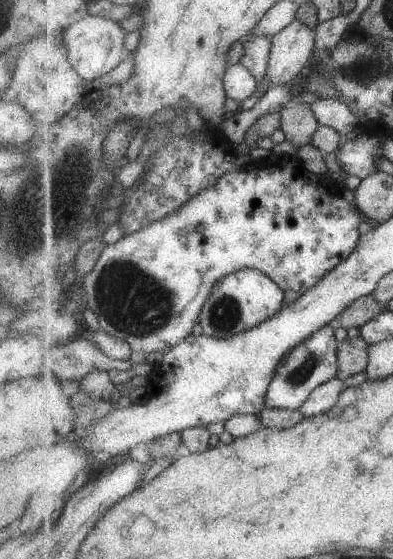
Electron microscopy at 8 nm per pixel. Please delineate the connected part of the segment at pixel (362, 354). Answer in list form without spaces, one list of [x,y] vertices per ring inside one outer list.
[[[361,336],[345,339],[339,346],[339,374],[337,378],[345,382],[354,374],[368,371],[370,344]]]

